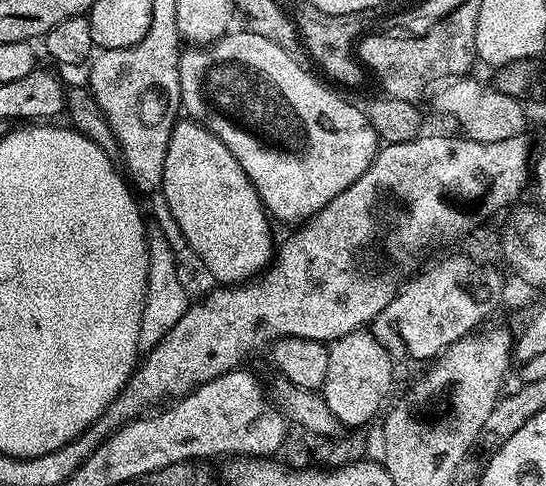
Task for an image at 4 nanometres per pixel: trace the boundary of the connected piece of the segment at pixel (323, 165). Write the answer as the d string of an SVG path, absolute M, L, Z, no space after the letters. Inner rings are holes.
M251 30L236 31L229 31L213 44L188 46L181 51L178 78L180 79L180 102L183 111L186 113L187 119L195 120L196 123L202 124L211 130L223 142L226 150L230 150L230 154L234 154L238 166L242 166L242 170L250 178L252 185L256 187L256 192L259 194L265 209L275 219L277 216L280 220L308 221L326 203L324 188L332 188L331 190L348 188L359 176L364 175L364 172L372 165L372 160L377 154L378 137L371 126L371 122L368 121L367 115L360 108L356 110L348 108L348 104L340 104L340 100L336 100L336 96L330 95L329 92L324 92L324 88L320 88L320 84L312 84L313 73L309 69L304 69L297 57L286 54L286 50L282 50L282 46L274 46L274 42L270 42L270 38L262 38L262 34Z

